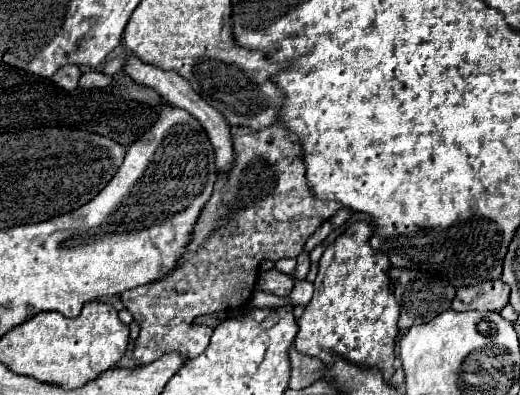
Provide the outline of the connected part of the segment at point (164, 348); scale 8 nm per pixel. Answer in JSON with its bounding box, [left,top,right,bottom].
[121,124,341,366]

